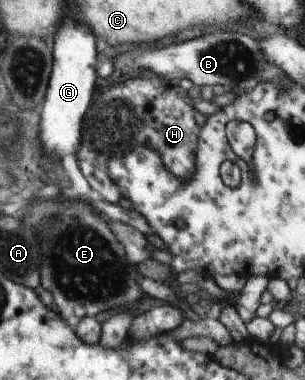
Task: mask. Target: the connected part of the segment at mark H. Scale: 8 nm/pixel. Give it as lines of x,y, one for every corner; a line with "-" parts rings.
151,69
123,76
116,83
102,85
93,98
91,110
87,111
87,120
82,120
85,146
76,152
79,170
95,192
116,205
123,194
109,180
105,160
119,158
123,150
127,152
135,146
155,148
162,165
176,179
189,180
196,171
197,144
206,116
193,108
191,98
177,83
168,82

